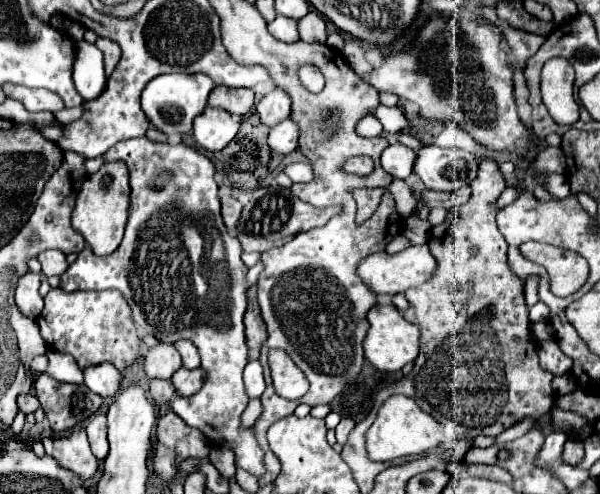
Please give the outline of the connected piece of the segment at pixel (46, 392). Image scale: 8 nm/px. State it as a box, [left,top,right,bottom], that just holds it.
[35,373,103,433]

